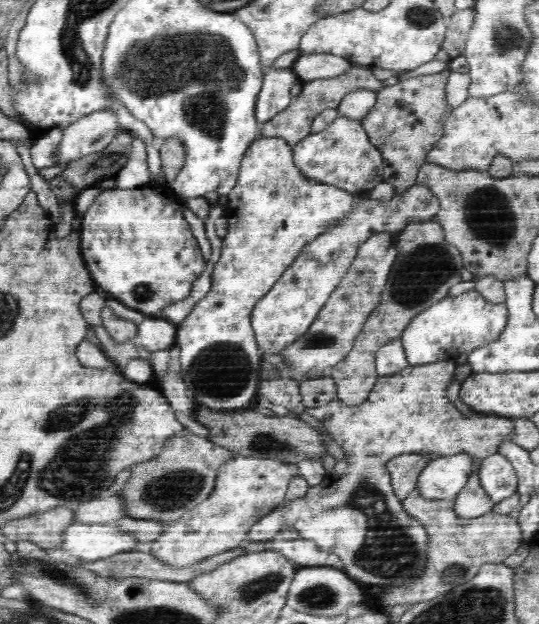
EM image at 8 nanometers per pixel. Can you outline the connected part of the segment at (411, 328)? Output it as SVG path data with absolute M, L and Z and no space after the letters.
M475 289L460 296L452 298L448 296L432 304L430 308L413 318L400 338L408 365L433 364L441 360L452 361L460 354L469 354L475 348L496 342L508 326L508 308L505 302L493 304L486 301L486 298Z

